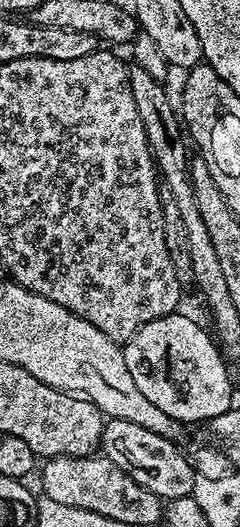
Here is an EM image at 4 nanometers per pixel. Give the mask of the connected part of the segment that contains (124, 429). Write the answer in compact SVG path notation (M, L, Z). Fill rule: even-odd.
M110 418L106 421L101 433L100 453L111 464L119 464L135 484L143 484L143 488L155 492L163 500L170 498L188 498L193 493L197 473L188 453L181 451L178 443L159 436L159 432L151 432L151 428L142 428L139 424L131 424L131 420Z

